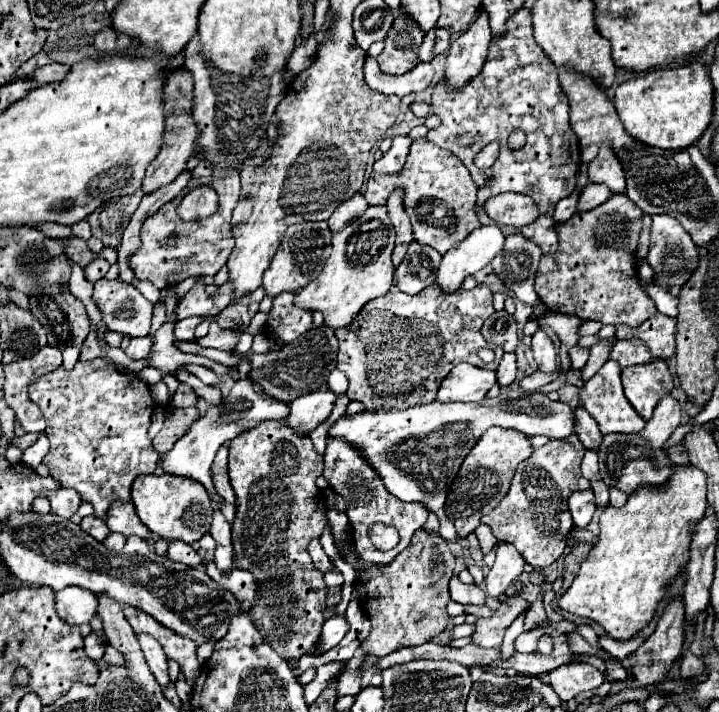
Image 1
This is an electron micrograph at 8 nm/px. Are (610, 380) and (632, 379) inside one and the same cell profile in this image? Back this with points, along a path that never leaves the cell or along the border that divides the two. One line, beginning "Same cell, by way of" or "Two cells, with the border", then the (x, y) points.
Two cells, with the border (622, 368), (624, 395), (628, 403), (631, 403), (631, 406), (637, 411), (637, 414), (646, 421)

